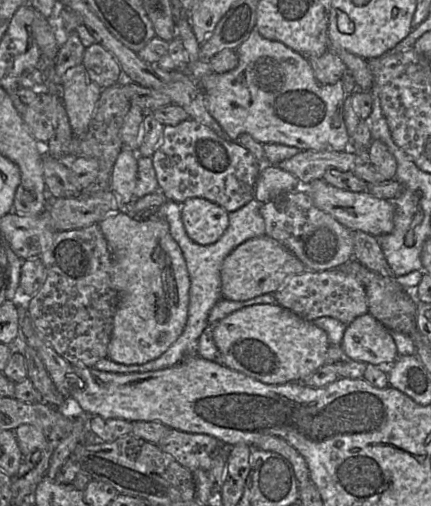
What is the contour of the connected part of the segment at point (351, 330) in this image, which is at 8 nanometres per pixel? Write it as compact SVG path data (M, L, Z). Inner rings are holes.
M370 313L357 317L346 327L341 348L346 356L366 365L394 365L399 358L391 331Z

